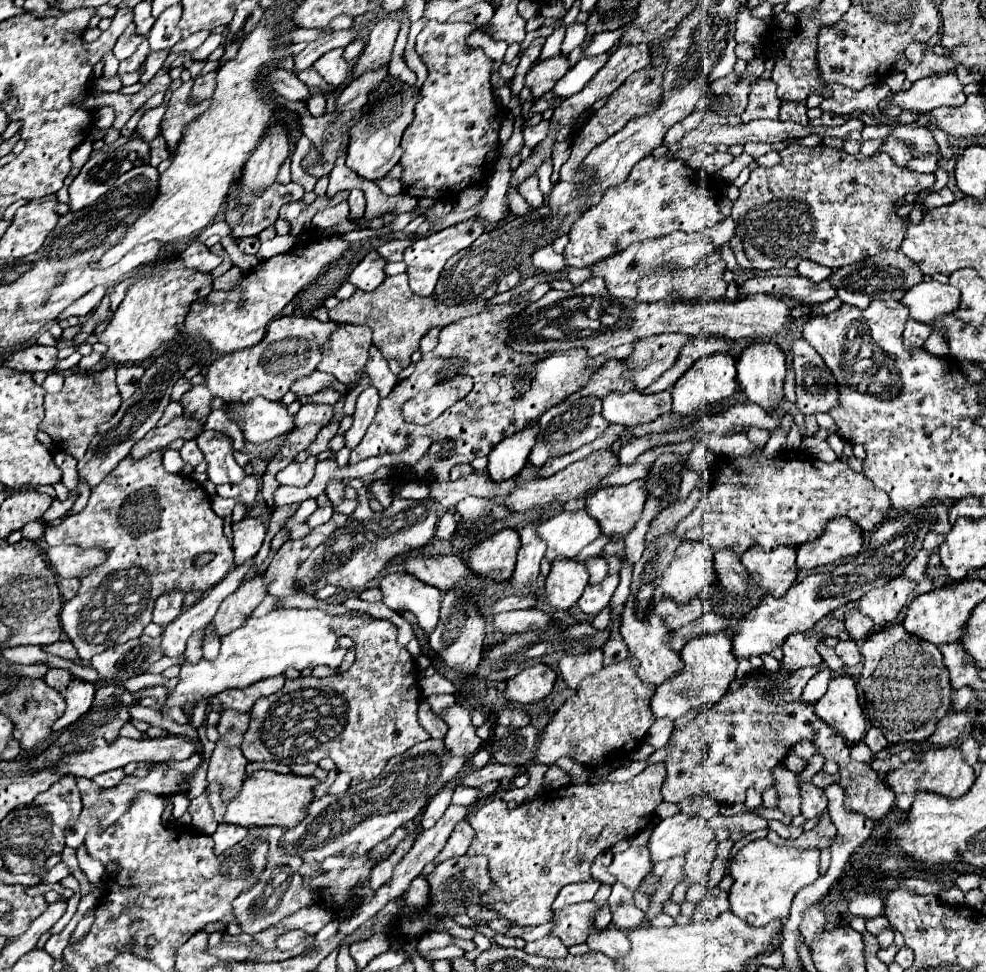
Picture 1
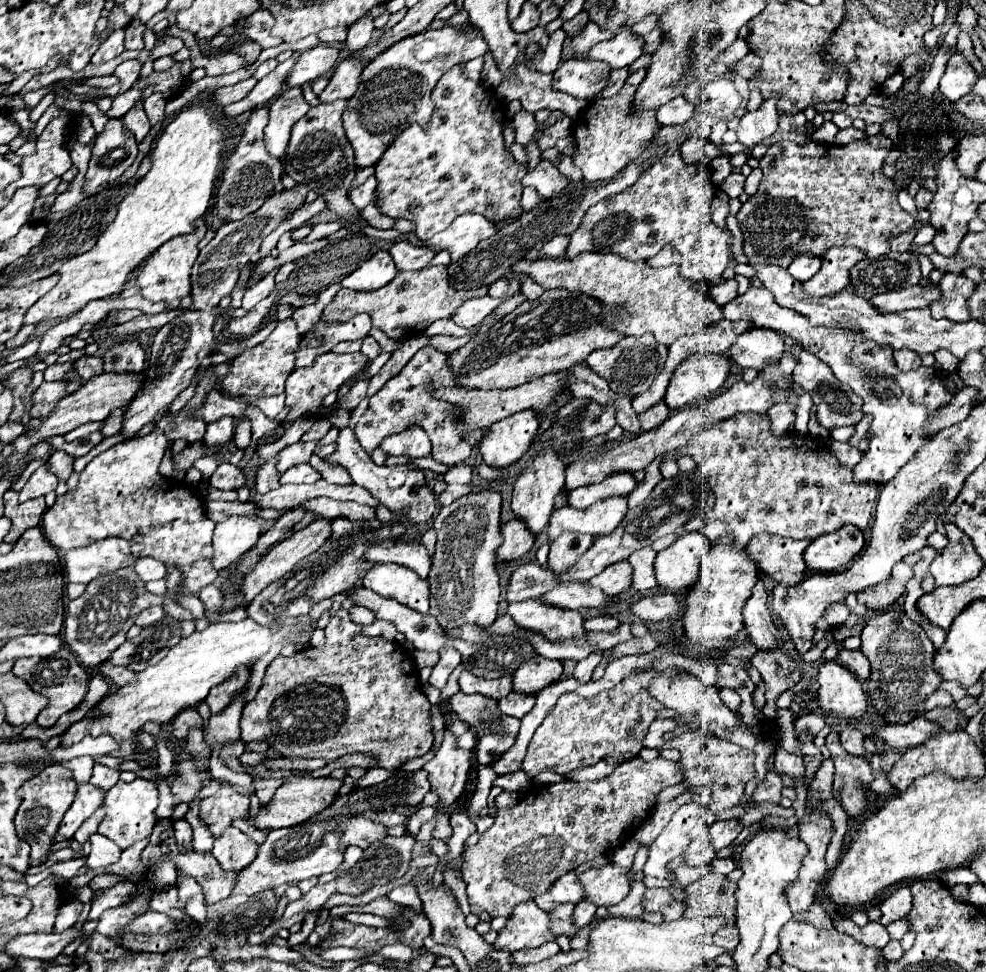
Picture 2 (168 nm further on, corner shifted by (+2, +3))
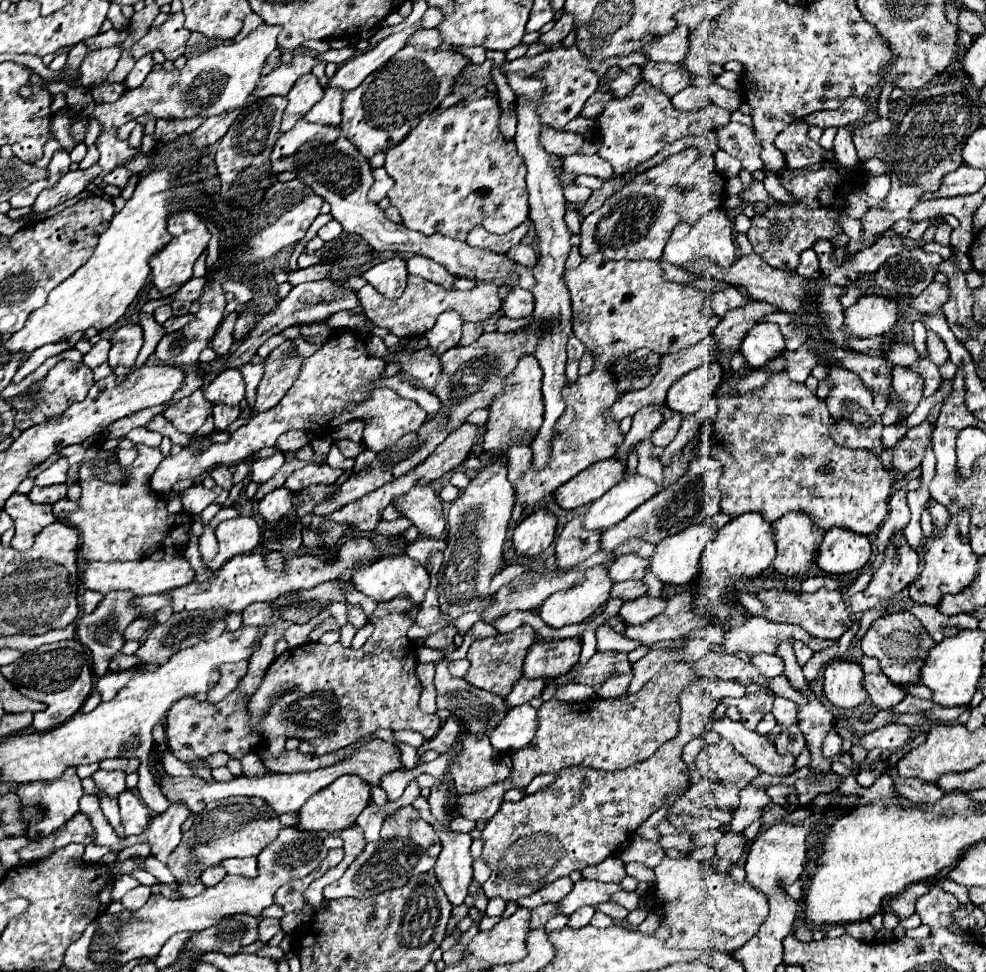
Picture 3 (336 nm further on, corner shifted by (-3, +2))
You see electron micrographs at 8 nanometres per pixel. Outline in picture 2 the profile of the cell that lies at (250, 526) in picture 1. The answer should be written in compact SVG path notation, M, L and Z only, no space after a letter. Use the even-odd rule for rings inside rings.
M229 517L217 523L213 535L213 565L217 571L239 561L259 539L259 521L253 517Z

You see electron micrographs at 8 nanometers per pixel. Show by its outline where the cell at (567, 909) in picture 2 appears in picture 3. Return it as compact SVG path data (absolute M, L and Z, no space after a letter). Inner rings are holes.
M546 904L546 906L538 906L532 910L532 928L542 928L550 918L562 914L558 904Z

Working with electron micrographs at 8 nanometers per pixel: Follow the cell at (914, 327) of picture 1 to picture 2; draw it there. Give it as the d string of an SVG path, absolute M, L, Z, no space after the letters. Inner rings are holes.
M901 349L895 353L895 365L899 365L901 371L911 371L921 365L921 359L917 357L917 353L913 353L909 349Z

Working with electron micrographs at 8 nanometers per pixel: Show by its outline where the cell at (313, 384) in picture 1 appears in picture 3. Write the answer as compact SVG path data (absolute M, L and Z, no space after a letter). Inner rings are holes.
M352 330L336 332L314 356L306 358L302 372L286 396L268 412L252 416L252 420L230 434L228 442L212 442L208 448L198 452L194 446L182 448L176 456L166 456L164 462L156 468L152 476L152 490L168 494L170 486L182 480L194 482L212 472L216 466L230 466L246 460L254 450L264 446L274 446L278 436L288 430L312 430L318 436L326 435L327 428L334 429L354 419L371 417L365 424L362 441L366 448L379 453L389 446L394 446L404 434L418 432L426 420L426 412L412 400L398 396L390 388L368 390L368 382L376 380L384 370L386 362L366 354L364 342L356 338Z

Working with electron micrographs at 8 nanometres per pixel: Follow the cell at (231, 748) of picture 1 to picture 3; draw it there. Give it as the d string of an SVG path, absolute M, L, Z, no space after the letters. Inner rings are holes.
M228 798L224 802L210 802L200 814L200 820L194 822L194 826L188 832L182 834L182 842L170 854L168 858L170 872L176 876L178 882L196 882L200 878L202 866L220 864L224 858L256 856L282 830L280 820L276 818L266 820L264 814L266 814L266 802L260 802L258 798ZM190 852L198 858L198 868L194 874L188 874L188 870L184 868Z

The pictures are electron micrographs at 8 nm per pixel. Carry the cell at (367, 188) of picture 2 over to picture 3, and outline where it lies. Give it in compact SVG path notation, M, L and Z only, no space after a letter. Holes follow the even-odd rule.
M376 168L374 170L374 184L372 184L370 192L368 192L368 200L370 202L380 202L392 186L394 186L394 180L386 174L386 170L384 168Z

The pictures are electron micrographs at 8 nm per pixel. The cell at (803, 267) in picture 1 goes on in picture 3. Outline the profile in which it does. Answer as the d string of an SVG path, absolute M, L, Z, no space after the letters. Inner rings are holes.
M804 250L800 266L796 268L796 274L804 276L804 278L820 276L820 262L818 262L818 256L816 256L814 250Z

